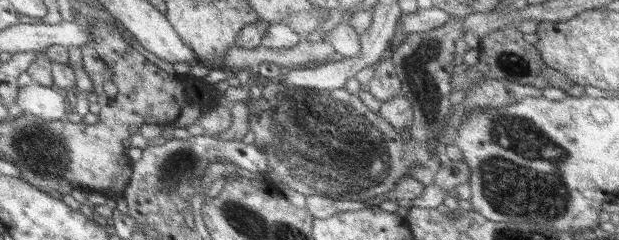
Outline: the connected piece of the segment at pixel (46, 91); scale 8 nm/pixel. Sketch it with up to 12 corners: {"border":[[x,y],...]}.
{"border":[[37,83],[18,88],[23,114],[43,121],[66,117],[72,102]]}

